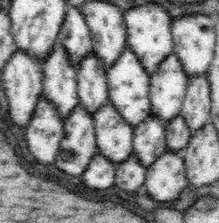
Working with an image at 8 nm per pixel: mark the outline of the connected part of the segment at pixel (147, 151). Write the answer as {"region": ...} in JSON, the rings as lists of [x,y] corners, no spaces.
{"region":[[[152,113],[134,127],[133,153],[142,166],[152,165],[167,149],[166,127],[167,123],[152,116]]]}

